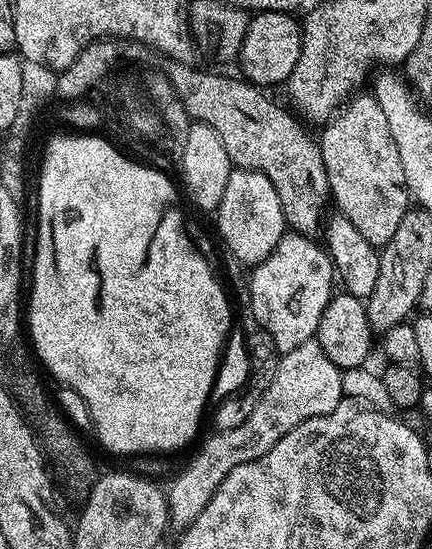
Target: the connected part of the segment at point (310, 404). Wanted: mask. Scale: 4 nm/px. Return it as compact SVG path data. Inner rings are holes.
M317 338L309 339L304 345L296 345L296 349L285 352L279 358L276 377L272 377L272 385L264 389L260 401L256 401L256 409L248 413L248 418L236 429L214 431L206 440L201 440L202 448L190 459L190 464L165 488L166 504L170 506L171 528L185 529L190 527L214 496L220 481L236 465L244 465L248 461L256 461L256 457L264 457L280 437L292 433L296 425L308 421L312 417L331 415L344 398L342 393L342 370L320 349Z

